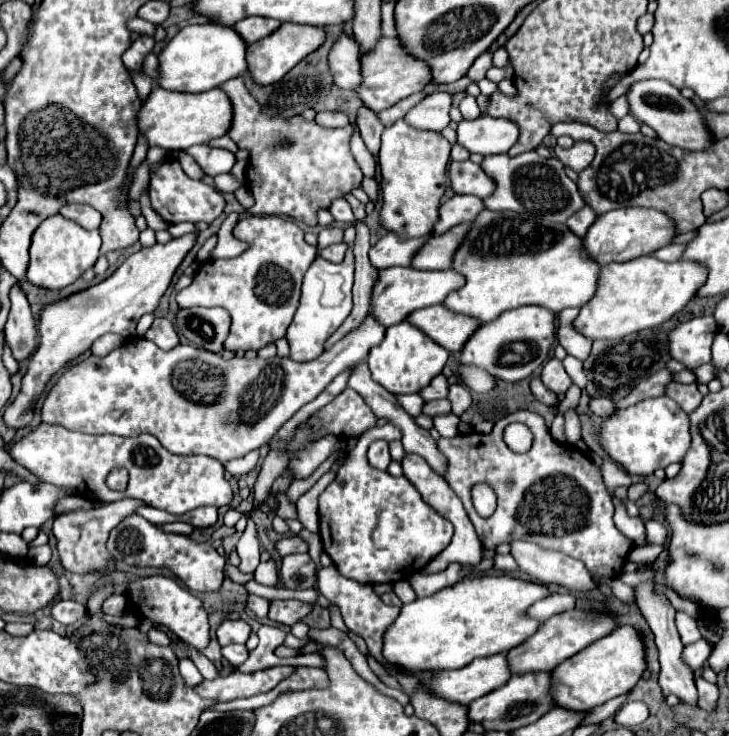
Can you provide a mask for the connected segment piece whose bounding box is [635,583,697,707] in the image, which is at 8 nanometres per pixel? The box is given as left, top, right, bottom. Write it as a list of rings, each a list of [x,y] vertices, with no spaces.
[[[645,583],[635,587],[635,595],[637,595],[637,605],[643,613],[643,617],[649,623],[649,629],[655,635],[655,643],[659,649],[659,663],[661,663],[661,673],[659,673],[659,685],[661,685],[662,695],[665,698],[668,693],[675,693],[685,705],[695,707],[697,705],[697,689],[695,689],[695,677],[693,671],[681,661],[681,651],[683,651],[683,643],[679,639],[677,627],[675,627],[675,609],[671,607],[671,603],[653,593],[653,583]]]

